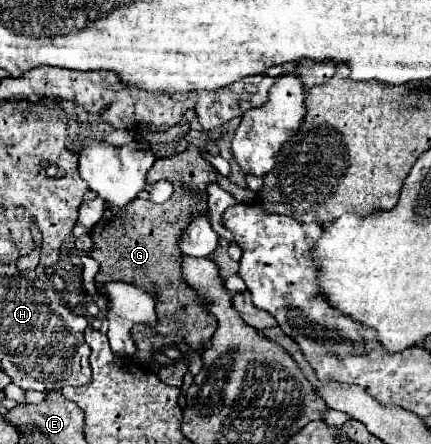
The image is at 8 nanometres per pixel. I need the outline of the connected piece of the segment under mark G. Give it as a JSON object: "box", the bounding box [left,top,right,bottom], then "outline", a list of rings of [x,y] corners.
{"box":[89,144,217,364],"outline":[[[193,144],[189,150],[177,156],[157,160],[177,160],[175,168],[169,162],[157,162],[157,172],[175,186],[173,196],[163,204],[149,200],[133,200],[127,206],[105,204],[103,218],[91,228],[89,234],[93,240],[89,256],[99,262],[95,284],[123,280],[147,290],[151,296],[157,294],[157,326],[133,326],[131,330],[131,336],[137,344],[133,358],[141,364],[149,364],[153,352],[161,352],[163,346],[173,346],[175,340],[187,340],[193,350],[201,352],[203,342],[207,342],[217,328],[217,318],[205,308],[205,304],[201,304],[199,294],[185,282],[181,274],[183,252],[179,250],[179,238],[185,226],[189,226],[189,222],[199,214],[209,216],[207,186],[217,182],[217,172],[201,158],[199,148]]]}

